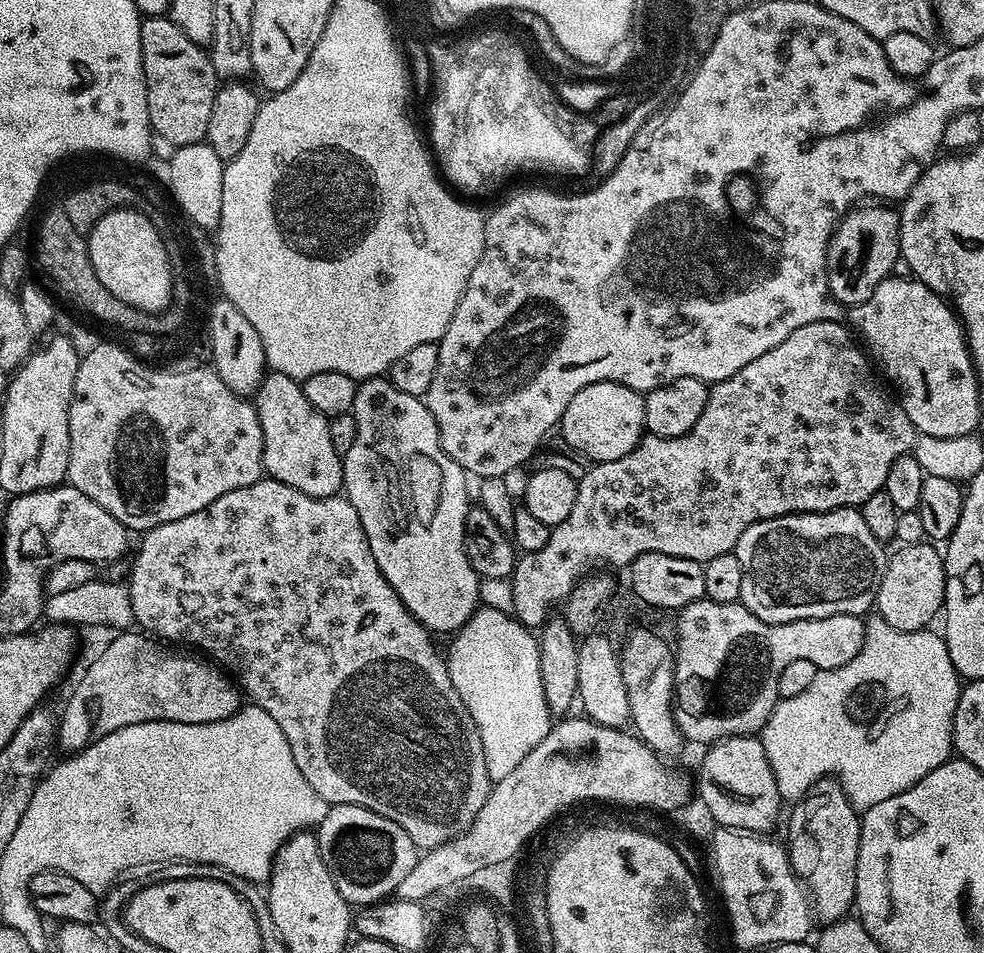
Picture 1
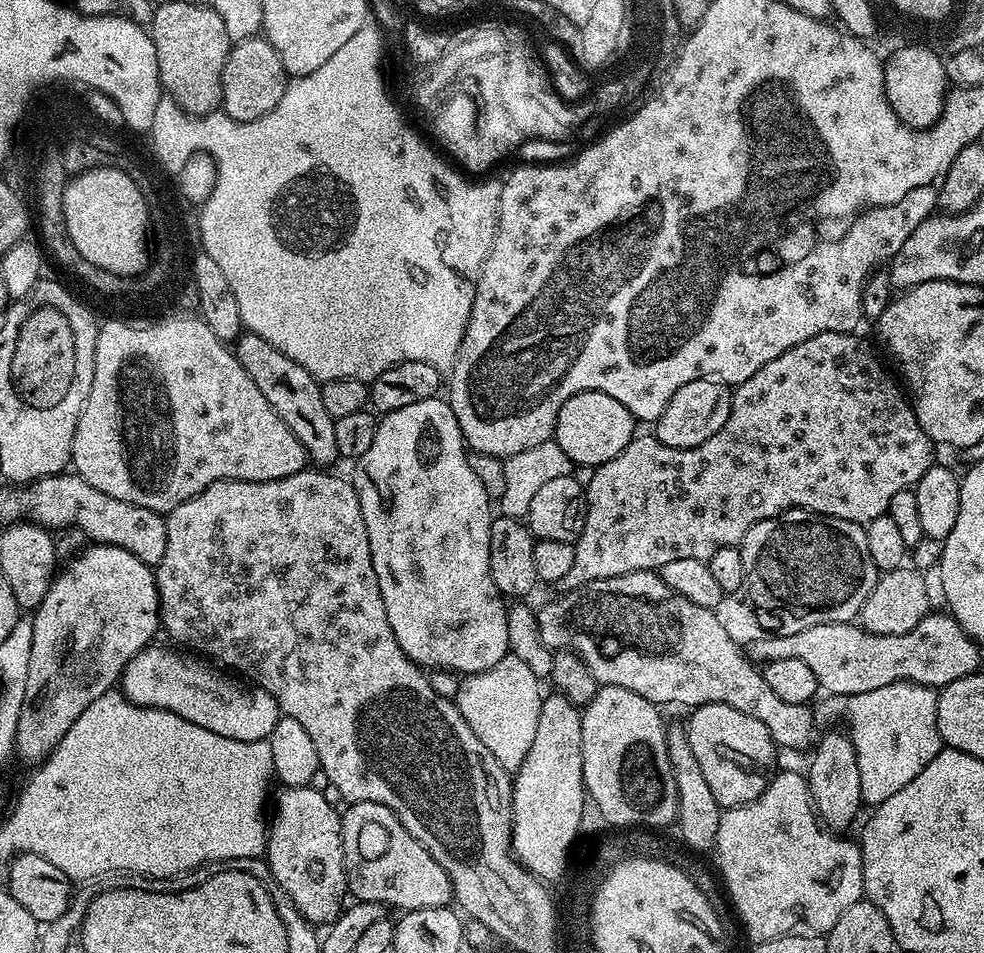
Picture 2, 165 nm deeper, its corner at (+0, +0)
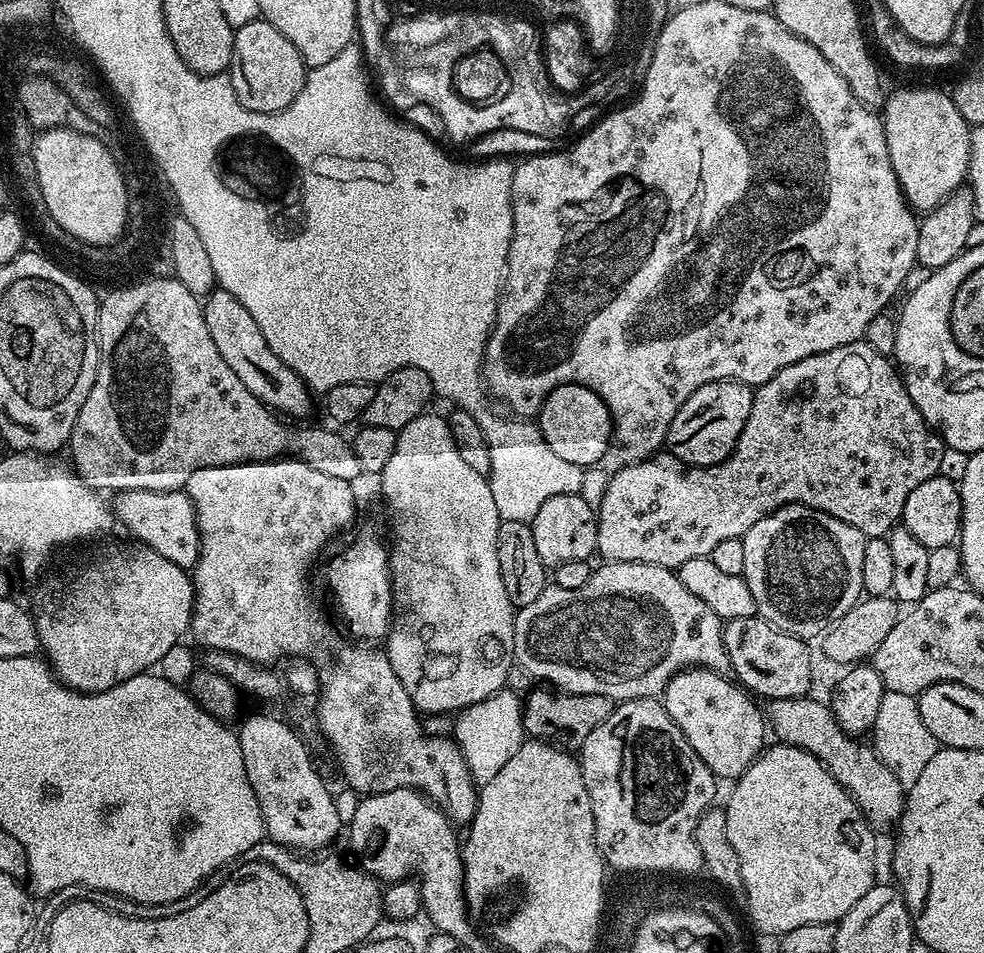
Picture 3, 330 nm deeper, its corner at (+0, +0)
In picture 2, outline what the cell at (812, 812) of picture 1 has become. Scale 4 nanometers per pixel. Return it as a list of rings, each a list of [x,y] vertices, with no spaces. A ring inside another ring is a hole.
[[[847,731],[828,732],[814,744],[816,753],[808,764],[806,779],[812,791],[812,803],[823,827],[844,830],[856,820],[856,811],[862,808],[862,778],[858,774],[858,758],[854,754],[852,739]]]

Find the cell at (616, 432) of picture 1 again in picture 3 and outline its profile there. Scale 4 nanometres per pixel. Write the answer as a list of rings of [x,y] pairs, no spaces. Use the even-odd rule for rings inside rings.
[[[563,384],[550,390],[538,413],[538,427],[554,454],[583,469],[599,465],[608,452],[608,444],[613,443],[612,415],[602,398],[581,384]]]

